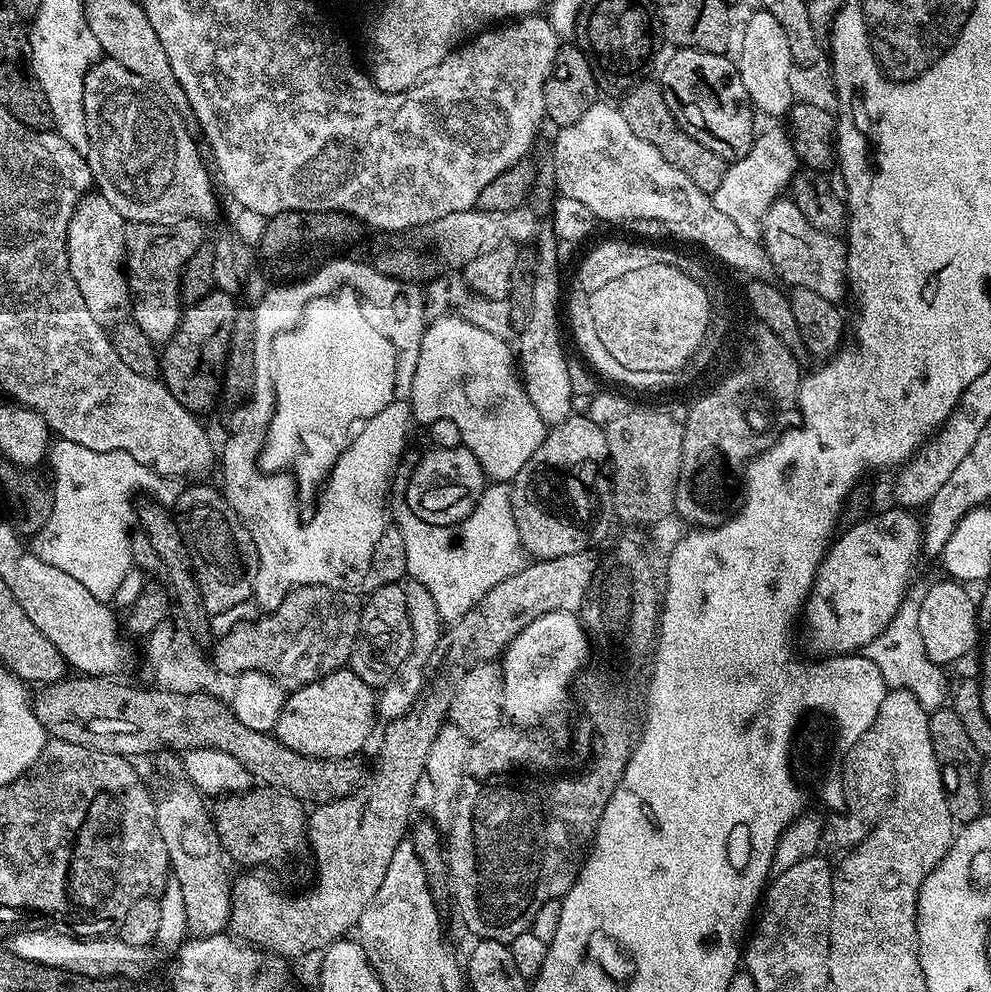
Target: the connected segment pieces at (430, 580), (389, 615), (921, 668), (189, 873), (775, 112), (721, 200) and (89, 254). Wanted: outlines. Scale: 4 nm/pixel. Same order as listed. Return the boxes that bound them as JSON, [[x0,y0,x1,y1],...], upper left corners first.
[[390,478,526,622],[350,583,412,690],[862,582,946,714],[155,750,232,937],[736,8,794,117],[710,127,798,241],[68,194,132,330]]

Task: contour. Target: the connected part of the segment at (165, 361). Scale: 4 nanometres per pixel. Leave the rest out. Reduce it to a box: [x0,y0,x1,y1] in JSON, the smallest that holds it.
[160,290,238,414]

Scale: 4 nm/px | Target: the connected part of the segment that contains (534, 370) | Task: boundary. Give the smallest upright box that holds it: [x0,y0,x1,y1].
[518,235,573,426]

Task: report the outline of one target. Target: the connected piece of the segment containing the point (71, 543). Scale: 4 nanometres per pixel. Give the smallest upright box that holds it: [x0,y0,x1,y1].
[34,439,182,601]

